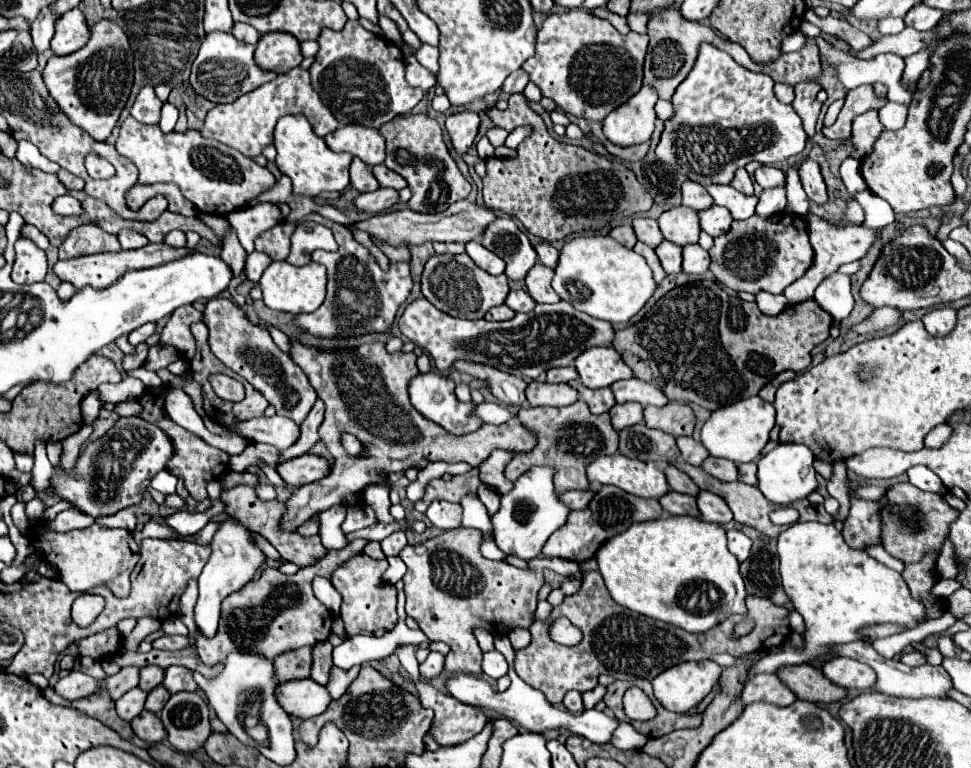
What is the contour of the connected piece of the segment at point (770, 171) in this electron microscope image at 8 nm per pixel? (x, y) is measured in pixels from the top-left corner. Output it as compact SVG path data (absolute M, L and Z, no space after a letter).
M761 166L759 170L755 170L753 176L755 176L755 182L757 182L761 188L775 188L777 184L783 184L783 182L785 182L783 170L773 168L773 166Z

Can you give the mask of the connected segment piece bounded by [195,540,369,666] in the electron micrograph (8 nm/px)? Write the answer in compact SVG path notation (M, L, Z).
M353 540L343 550L329 550L329 554L323 560L319 560L313 566L299 568L299 572L293 576L285 576L275 568L265 568L257 580L251 580L241 592L235 592L221 602L219 630L213 638L205 638L197 628L195 650L199 658L205 664L213 666L215 662L225 660L229 652L241 650L241 652L265 652L265 656L273 660L283 652L325 642L331 634L331 612L327 610L325 604L321 604L315 598L311 590L313 578L317 576L331 578L331 574L345 560L361 552L367 546L367 542L369 540Z

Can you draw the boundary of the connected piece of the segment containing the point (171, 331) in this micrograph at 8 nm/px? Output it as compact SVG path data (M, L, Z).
M193 306L177 308L161 332L161 344L177 348L181 358L191 362L195 354L195 344L193 344L193 334L189 332L189 328L193 322L199 322L199 320L201 320L201 312L195 310Z

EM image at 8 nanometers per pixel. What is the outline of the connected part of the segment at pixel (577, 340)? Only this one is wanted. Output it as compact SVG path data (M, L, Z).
M419 298L411 302L399 318L401 332L419 348L431 354L439 372L449 370L455 360L471 360L501 368L509 374L537 380L541 372L555 366L571 366L573 360L591 346L609 346L613 340L613 326L605 320L591 318L575 310L569 302L537 304L527 314L515 314L507 322L461 320L437 310L429 300Z

